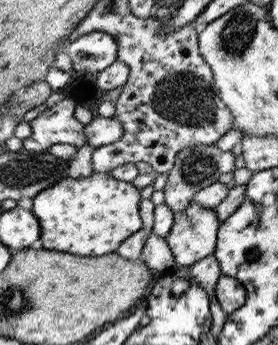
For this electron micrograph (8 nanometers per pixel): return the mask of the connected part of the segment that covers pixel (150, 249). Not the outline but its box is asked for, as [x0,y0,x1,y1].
[141,231,178,278]

